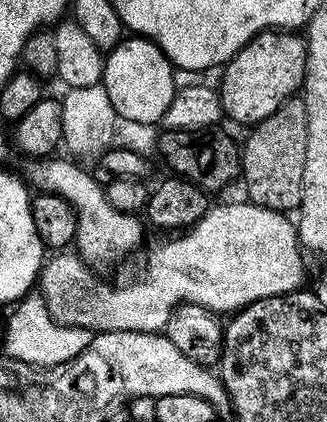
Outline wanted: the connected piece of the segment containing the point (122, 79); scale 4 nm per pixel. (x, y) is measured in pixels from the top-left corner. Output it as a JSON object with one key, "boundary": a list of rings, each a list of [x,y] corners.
{"boundary":[[[125,36],[107,54],[104,62],[103,86],[117,118],[121,122],[133,121],[136,125],[152,125],[163,122],[170,103],[176,97],[174,66],[168,56],[147,37]]]}

